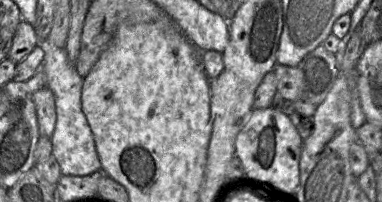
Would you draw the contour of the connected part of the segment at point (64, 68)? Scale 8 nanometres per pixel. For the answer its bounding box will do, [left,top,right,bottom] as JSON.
[40,39,102,176]

